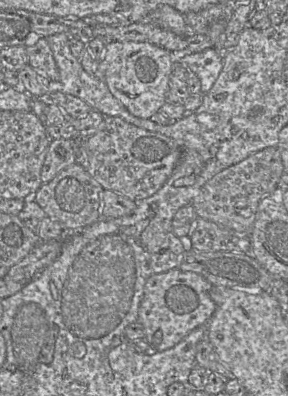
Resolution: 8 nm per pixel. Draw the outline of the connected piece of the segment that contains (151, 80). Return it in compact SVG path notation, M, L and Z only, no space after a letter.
M107 41L99 61L101 80L131 114L151 119L167 102L173 54L148 42Z

